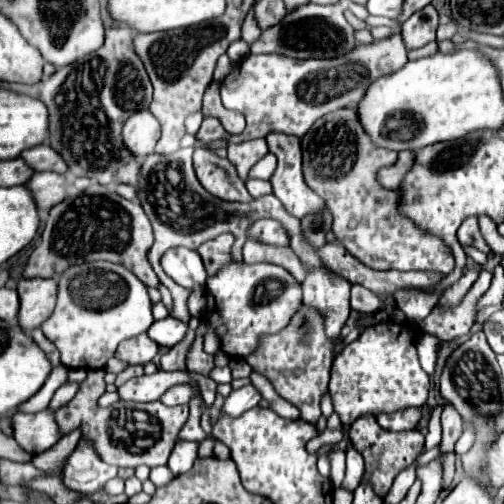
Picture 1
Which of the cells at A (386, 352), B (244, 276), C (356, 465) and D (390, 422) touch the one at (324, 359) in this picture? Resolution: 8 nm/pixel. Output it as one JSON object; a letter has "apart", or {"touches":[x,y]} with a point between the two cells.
{"A":{"touches":[330,373]},"B":{"touches":[274,334]},"C":"apart","D":"apart"}

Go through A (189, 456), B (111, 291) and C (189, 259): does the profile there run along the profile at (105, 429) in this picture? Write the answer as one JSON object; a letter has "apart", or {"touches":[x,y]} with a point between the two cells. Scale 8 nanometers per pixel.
{"A":{"touches":[171,452]},"B":{"touches":[95,369]},"C":"apart"}

